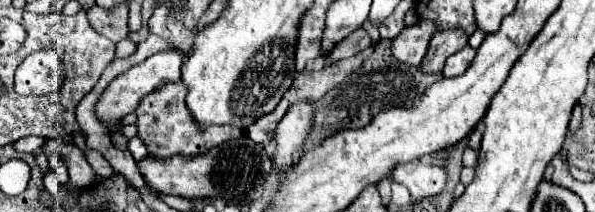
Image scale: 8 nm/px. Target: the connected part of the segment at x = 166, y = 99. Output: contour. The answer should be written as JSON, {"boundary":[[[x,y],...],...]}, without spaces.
{"boundary":[[[181,82],[167,84],[163,88],[147,94],[141,100],[139,108],[135,110],[137,128],[139,128],[137,136],[147,144],[151,156],[157,156],[157,158],[169,158],[173,154],[195,156],[195,154],[207,152],[209,148],[225,142],[225,140],[231,140],[231,138],[237,138],[243,134],[243,130],[235,130],[233,126],[209,126],[205,130],[199,130],[185,106],[185,94],[187,94],[185,84],[181,84]]]}

